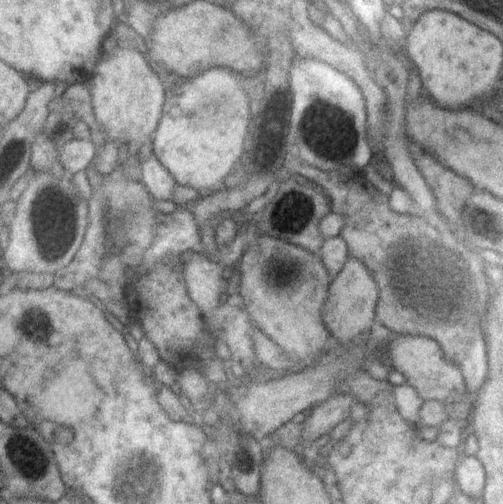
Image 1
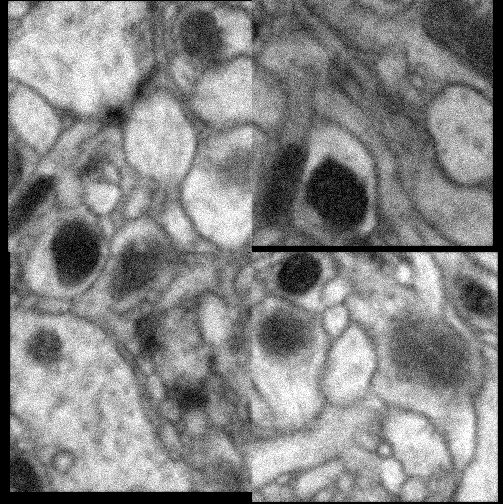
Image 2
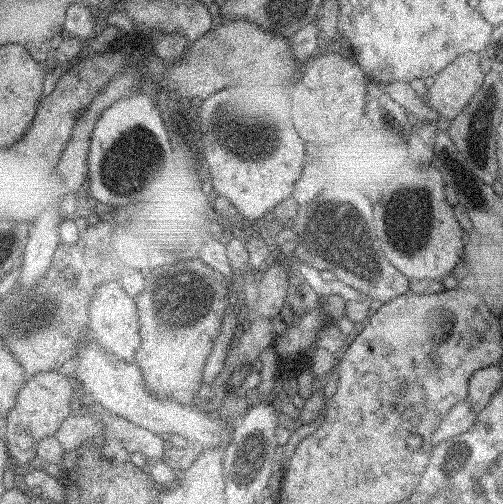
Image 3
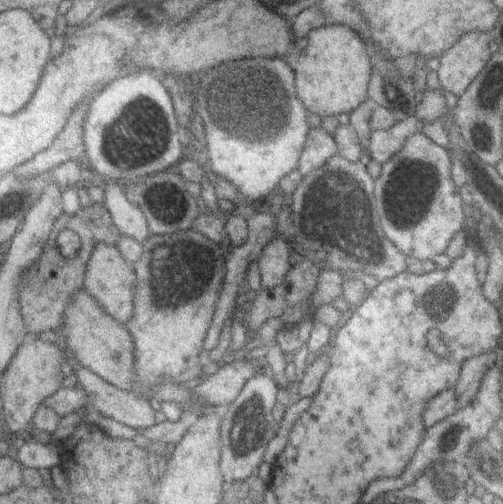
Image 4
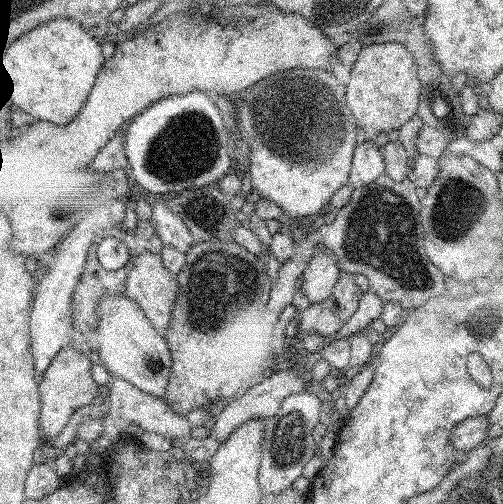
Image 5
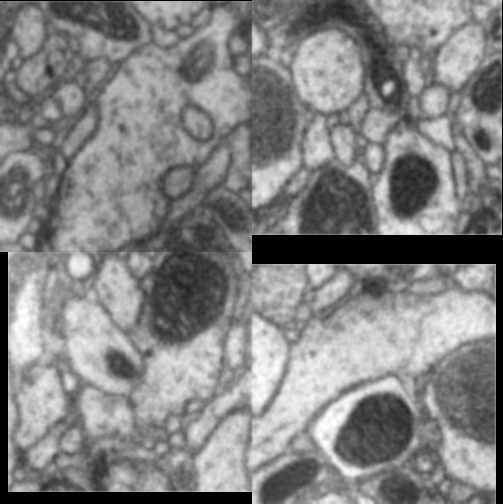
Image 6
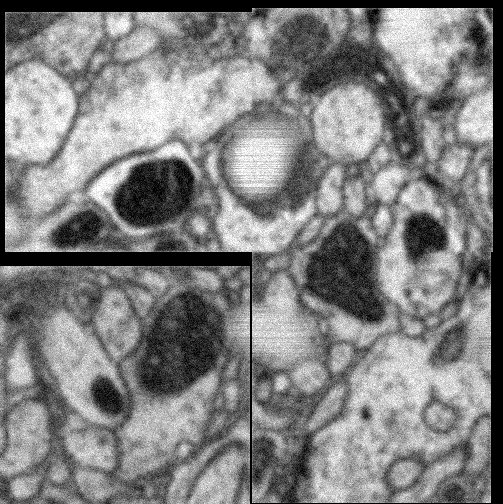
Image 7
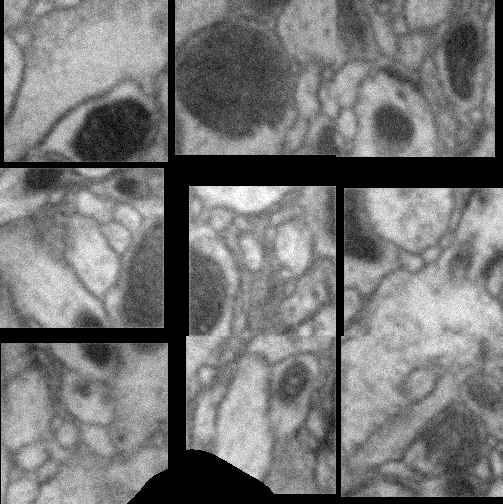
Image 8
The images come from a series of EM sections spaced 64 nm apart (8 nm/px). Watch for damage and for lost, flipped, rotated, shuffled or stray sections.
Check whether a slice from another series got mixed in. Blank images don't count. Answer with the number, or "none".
none

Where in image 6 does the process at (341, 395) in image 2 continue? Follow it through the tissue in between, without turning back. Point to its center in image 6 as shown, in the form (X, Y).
(119, 291)

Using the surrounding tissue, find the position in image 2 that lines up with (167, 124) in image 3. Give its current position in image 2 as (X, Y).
(301, 158)

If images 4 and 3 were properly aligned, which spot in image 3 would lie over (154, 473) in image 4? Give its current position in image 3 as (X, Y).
(163, 503)

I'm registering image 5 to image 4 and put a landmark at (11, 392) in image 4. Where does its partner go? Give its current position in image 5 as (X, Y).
(49, 400)

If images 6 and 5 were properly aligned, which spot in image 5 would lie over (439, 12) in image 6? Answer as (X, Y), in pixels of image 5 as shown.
(500, 33)

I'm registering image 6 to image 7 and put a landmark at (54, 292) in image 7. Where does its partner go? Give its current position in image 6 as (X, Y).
(52, 260)

